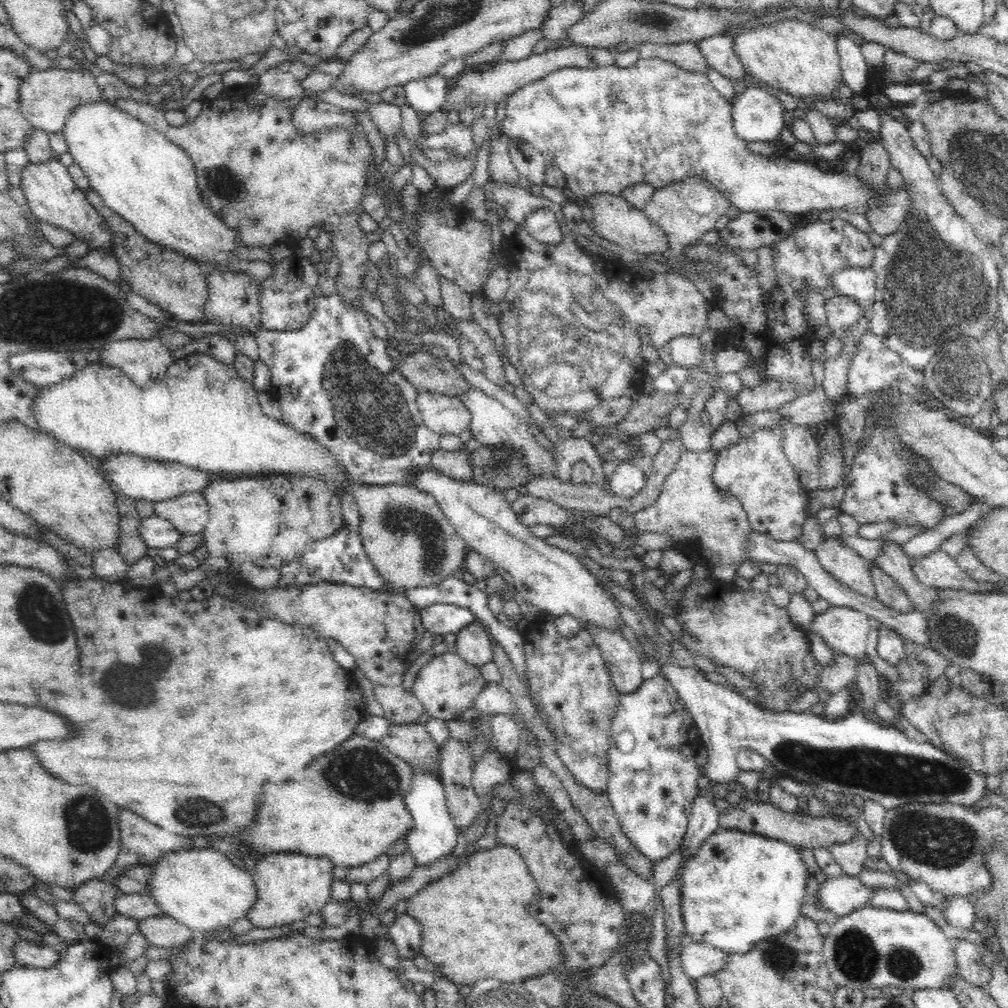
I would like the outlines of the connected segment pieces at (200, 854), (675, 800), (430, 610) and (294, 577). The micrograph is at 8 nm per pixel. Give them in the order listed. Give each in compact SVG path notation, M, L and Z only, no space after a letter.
M212 846L171 852L151 864L151 869L147 893L157 900L163 916L177 920L197 934L218 931L218 926L244 918L258 900L250 870L240 870L240 863Z
M661 676L644 679L634 694L622 695L612 718L611 746L607 750L607 769L610 772L607 794L624 834L652 862L664 860L682 844L691 808L700 794L697 780L701 774L696 756L702 746L703 740L695 721L668 680Z
M431 604L419 613L425 630L432 635L458 632L476 621L472 611L452 604Z
M346 526L332 536L309 542L300 554L290 558L286 566L280 566L280 574L282 574L282 580L278 586L284 586L284 588L340 583L350 587L366 587L372 591L394 592L396 590L396 587L390 581L386 581L378 568L371 563L359 532L350 531Z

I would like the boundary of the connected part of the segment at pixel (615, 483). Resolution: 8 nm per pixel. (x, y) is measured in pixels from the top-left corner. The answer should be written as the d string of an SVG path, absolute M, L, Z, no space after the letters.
M621 462L611 474L609 492L620 498L634 498L645 487L647 480L635 462Z

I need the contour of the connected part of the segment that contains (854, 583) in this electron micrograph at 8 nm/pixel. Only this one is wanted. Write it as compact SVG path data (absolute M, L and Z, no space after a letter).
M824 535L824 539L815 549L818 560L824 570L838 583L853 588L854 591L869 599L876 599L869 560L858 555L842 539Z

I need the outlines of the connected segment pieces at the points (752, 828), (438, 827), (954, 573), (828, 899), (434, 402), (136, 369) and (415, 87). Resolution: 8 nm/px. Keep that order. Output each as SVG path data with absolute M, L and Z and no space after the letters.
M759 800L741 802L738 808L730 808L726 814L717 813L717 828L721 830L736 830L746 832L749 835L760 835L764 838L781 840L782 842L791 844L792 846L804 846L804 848L826 848L830 844L838 846L852 842L854 838L858 838L860 832L856 826L848 826L846 822L846 814L840 820L836 817L812 817L811 815L802 816L795 812L786 813L778 810L777 806L771 803L764 803Z
M414 768L412 788L404 798L406 798L408 811L415 821L415 828L412 828L412 832L408 832L405 840L406 850L411 854L413 864L424 866L445 856L450 856L456 844L459 830L447 808L440 772L424 774L424 771L418 771Z
M934 551L921 559L909 559L912 572L920 584L936 589L956 589L966 592L1004 593L1000 583L976 580L959 567L955 557L944 551Z
M844 874L838 877L827 876L820 883L814 902L816 906L843 917L868 906L874 892L876 889L864 885L858 877Z
M419 391L416 402L424 422L437 435L459 435L469 429L472 417L460 397Z
M126 339L100 349L100 363L118 367L128 378L144 388L154 378L164 378L175 358L160 339Z
M436 73L404 85L405 103L420 114L429 115L444 104L450 79Z

